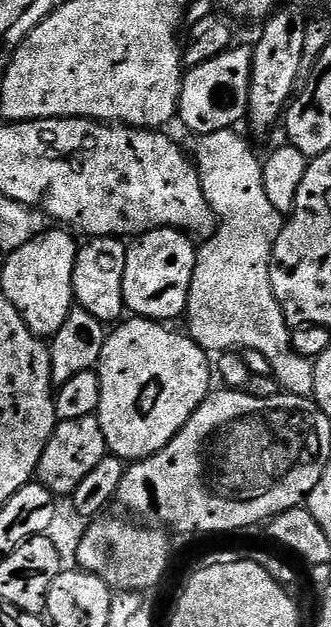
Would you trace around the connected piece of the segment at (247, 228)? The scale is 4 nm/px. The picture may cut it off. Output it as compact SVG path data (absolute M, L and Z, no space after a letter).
M230 129L219 133L207 133L196 140L195 166L199 173L199 181L203 185L203 193L211 209L217 215L219 226L210 239L204 240L197 247L197 260L189 290L187 334L206 353L232 352L234 349L240 349L242 352L258 350L271 363L272 376L282 392L287 395L299 395L303 391L301 367L308 368L311 361L293 348L293 331L289 322L285 320L285 314L271 285L273 246L281 232L283 216L279 209L275 209L275 205L271 205L271 200L267 198L267 189L263 189L262 160L259 155L257 159L252 145L239 132L240 130Z

